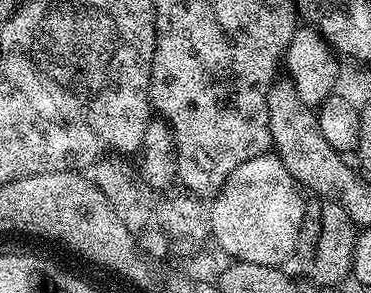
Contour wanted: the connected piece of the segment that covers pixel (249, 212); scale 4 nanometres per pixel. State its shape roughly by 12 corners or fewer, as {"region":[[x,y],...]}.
{"region":[[278,156],[241,162],[210,201],[232,261],[296,255],[304,193]]}

